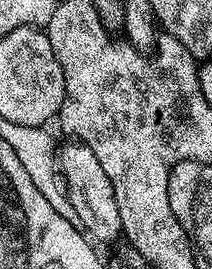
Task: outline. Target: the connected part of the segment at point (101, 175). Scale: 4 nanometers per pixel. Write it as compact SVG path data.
M67 141L64 147L62 144L57 151L57 170L82 230L96 244L111 243L115 238L120 238L123 235L121 209L117 209L113 181L109 181L108 174L101 167L101 161L97 161L97 153L93 153L91 146L78 141Z

